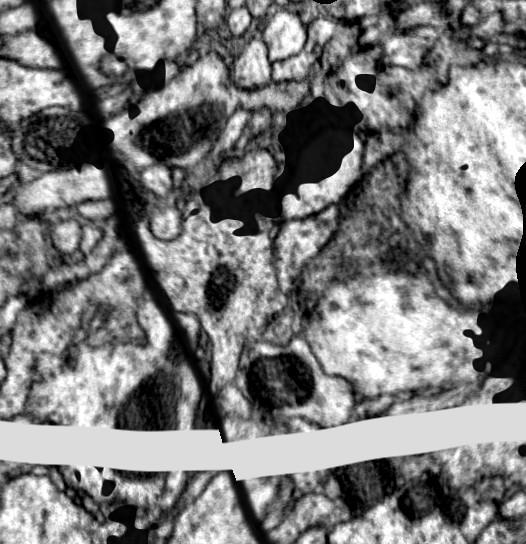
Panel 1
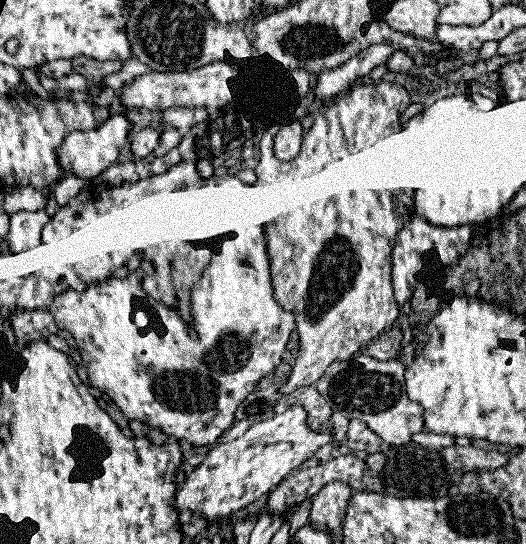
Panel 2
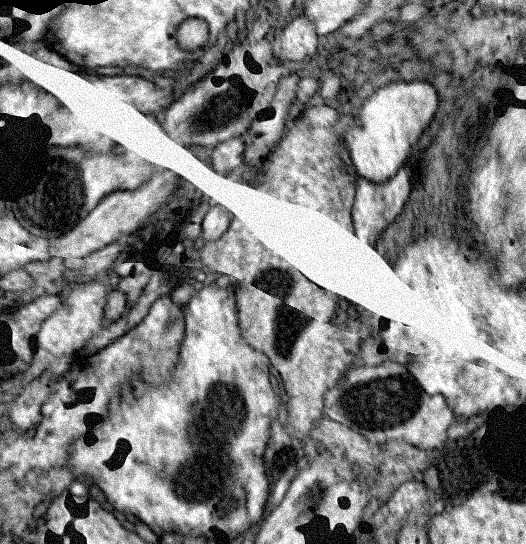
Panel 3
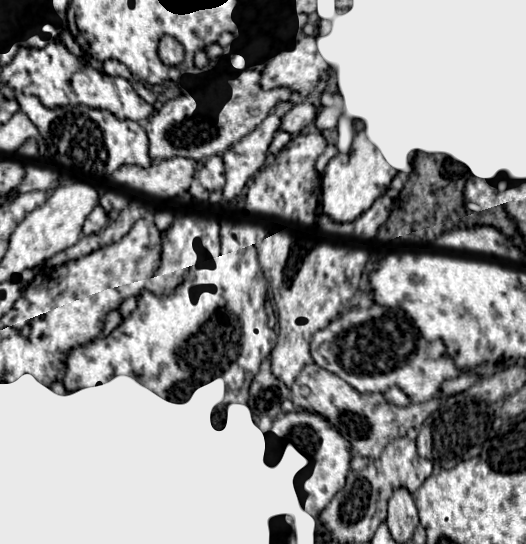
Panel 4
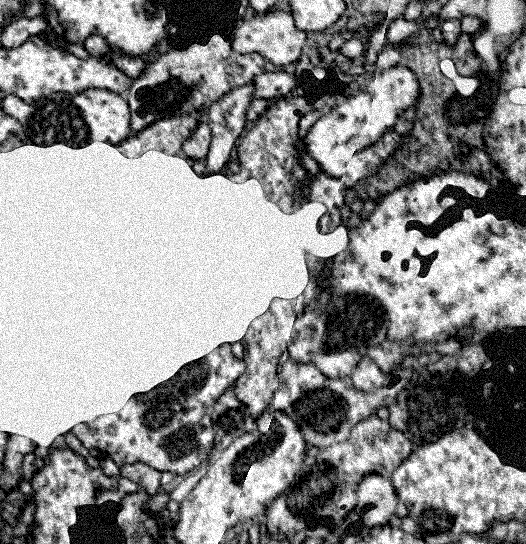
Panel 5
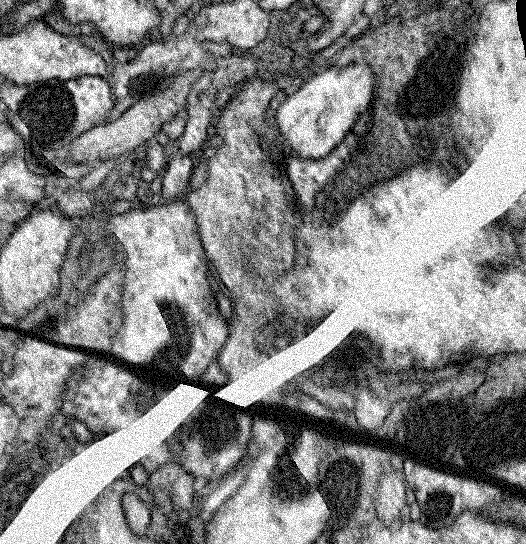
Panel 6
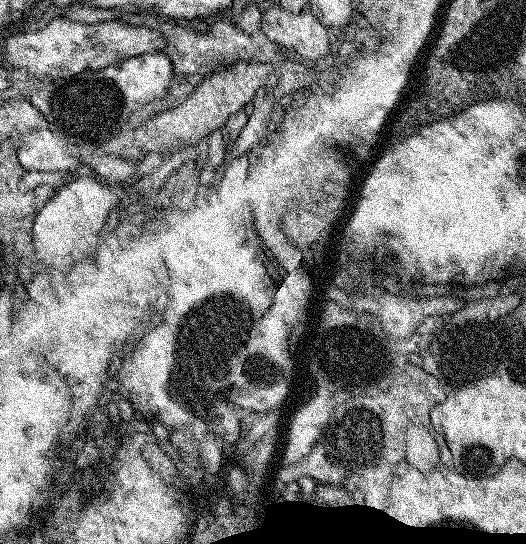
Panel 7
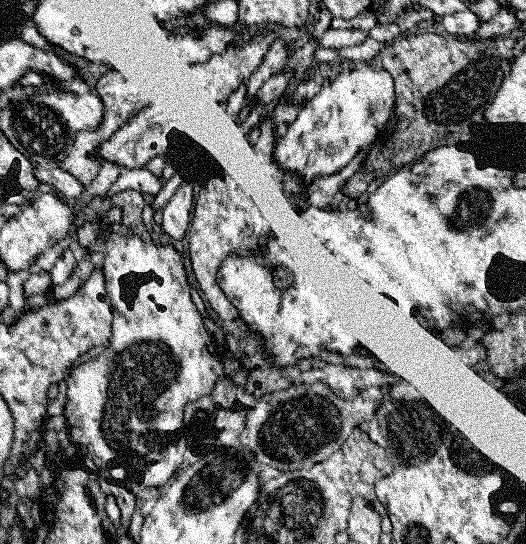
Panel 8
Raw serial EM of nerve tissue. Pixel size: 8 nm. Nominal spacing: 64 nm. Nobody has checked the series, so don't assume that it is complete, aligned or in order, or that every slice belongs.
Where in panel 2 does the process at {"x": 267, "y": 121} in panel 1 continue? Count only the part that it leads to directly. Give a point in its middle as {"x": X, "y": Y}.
{"x": 400, "y": 62}

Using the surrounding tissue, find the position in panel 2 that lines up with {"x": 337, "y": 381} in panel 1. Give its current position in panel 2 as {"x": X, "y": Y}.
{"x": 416, "y": 407}

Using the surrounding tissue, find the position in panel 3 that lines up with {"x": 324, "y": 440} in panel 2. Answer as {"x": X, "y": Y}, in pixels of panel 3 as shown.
{"x": 376, "y": 471}

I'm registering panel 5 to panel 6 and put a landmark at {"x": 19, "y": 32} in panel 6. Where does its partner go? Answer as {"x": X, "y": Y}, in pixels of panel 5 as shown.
{"x": 19, "y": 47}

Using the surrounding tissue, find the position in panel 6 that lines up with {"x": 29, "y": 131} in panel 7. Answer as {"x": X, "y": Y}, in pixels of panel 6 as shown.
{"x": 5, "y": 160}

